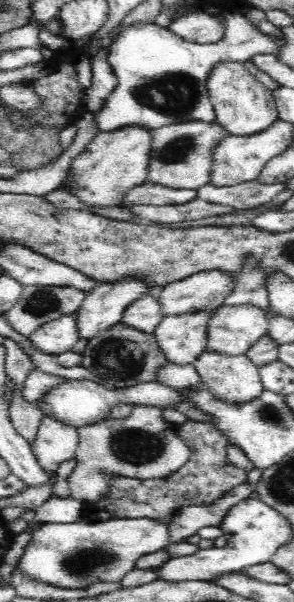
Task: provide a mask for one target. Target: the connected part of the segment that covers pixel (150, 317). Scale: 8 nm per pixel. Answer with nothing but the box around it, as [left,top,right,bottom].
[123,294,163,334]

